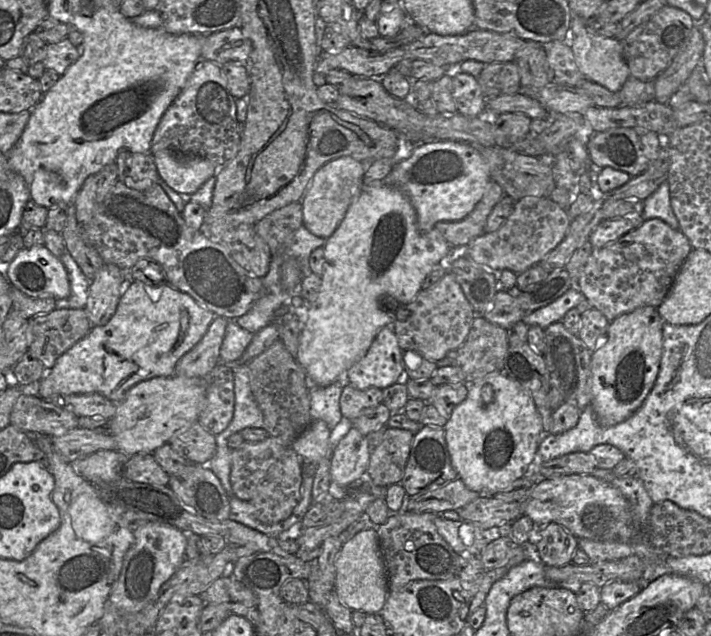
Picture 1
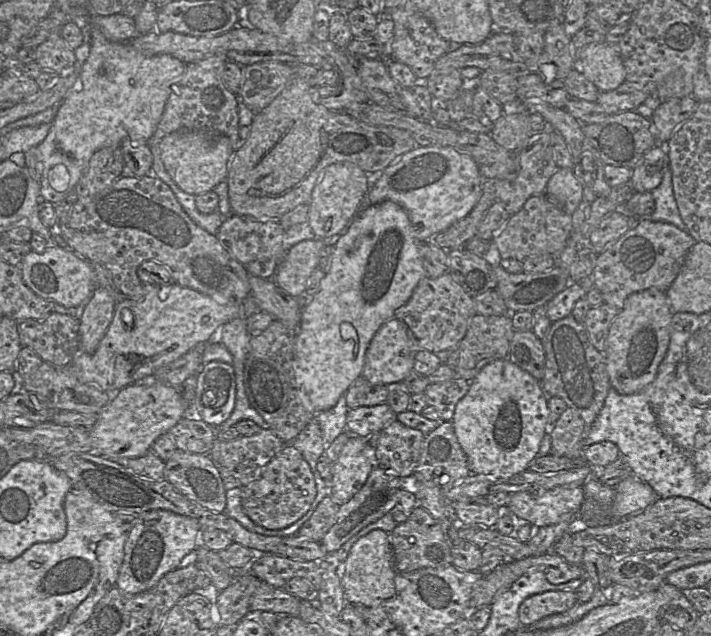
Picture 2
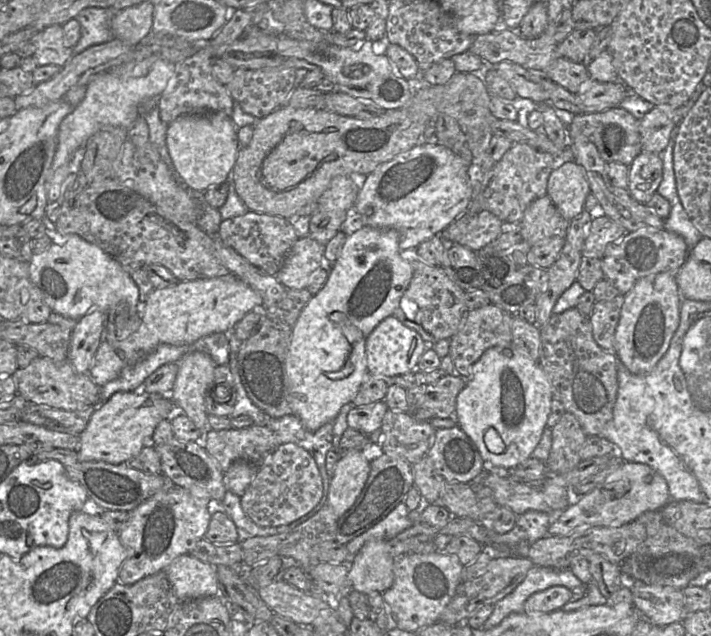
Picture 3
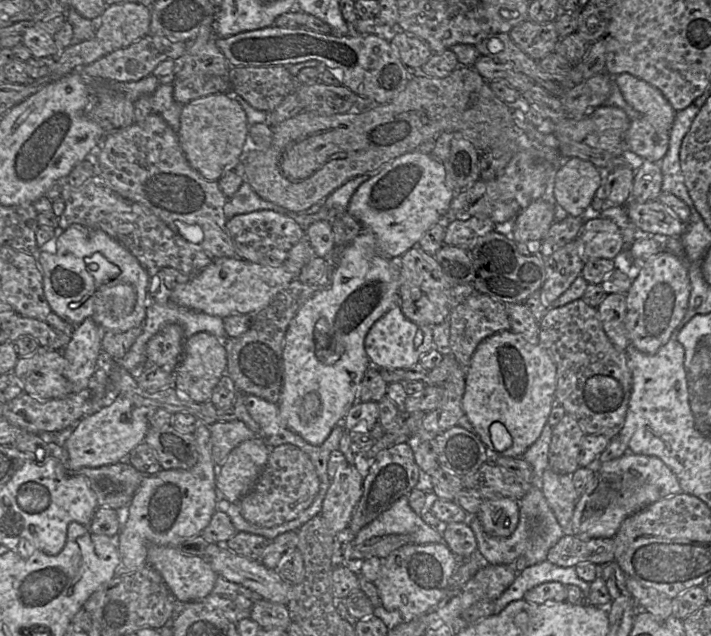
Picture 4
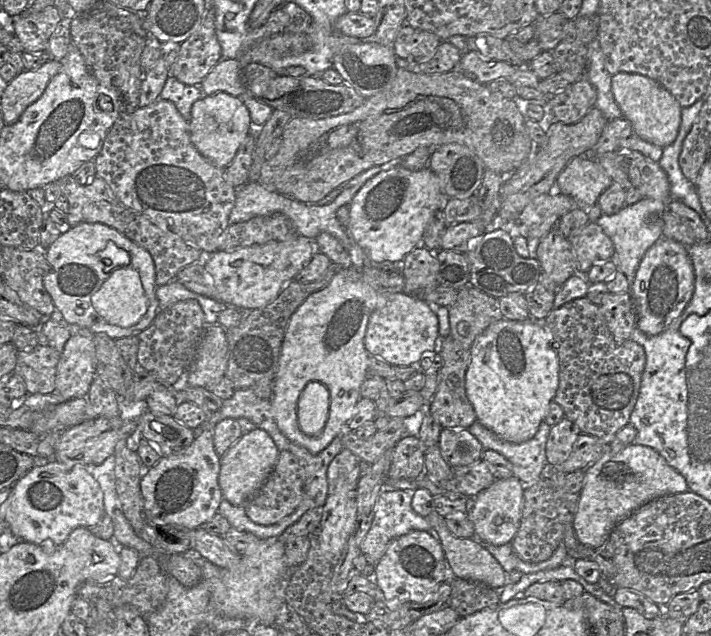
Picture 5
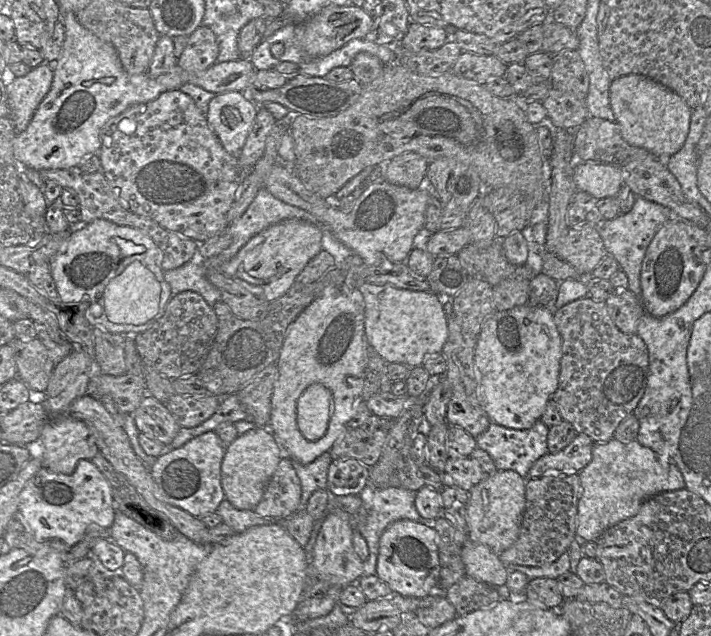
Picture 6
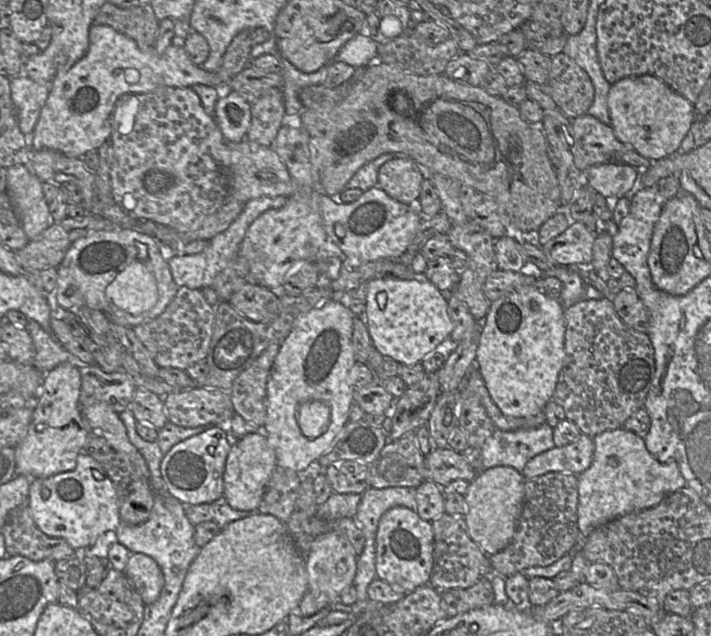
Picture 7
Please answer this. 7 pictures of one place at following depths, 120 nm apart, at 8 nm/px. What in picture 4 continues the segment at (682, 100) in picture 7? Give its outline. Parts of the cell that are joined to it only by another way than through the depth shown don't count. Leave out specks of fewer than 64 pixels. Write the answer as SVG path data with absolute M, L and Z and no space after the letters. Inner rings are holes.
M627 73L613 78L624 100L633 109L645 117L657 131L670 132L676 112L657 88Z

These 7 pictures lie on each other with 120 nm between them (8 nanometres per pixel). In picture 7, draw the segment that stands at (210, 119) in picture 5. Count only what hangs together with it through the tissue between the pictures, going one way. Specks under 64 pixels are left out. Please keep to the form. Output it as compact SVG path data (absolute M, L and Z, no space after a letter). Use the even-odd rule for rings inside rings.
M224 91L216 103L216 123L227 142L239 143L251 123L251 104L235 91Z

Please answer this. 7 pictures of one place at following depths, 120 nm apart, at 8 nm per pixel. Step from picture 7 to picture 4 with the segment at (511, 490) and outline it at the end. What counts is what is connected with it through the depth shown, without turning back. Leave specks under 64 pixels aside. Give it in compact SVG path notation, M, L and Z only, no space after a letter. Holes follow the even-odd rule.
M508 497L484 499L480 505L478 519L488 535L509 537L519 523L519 503Z

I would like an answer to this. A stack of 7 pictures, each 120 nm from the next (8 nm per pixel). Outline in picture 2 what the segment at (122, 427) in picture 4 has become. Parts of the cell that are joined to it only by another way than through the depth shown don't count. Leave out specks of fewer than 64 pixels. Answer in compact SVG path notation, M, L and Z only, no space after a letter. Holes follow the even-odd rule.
M159 381L146 385L129 385L119 393L97 415L90 432L91 454L109 459L130 459L143 456L154 441L168 432L187 414L188 403L180 388Z

